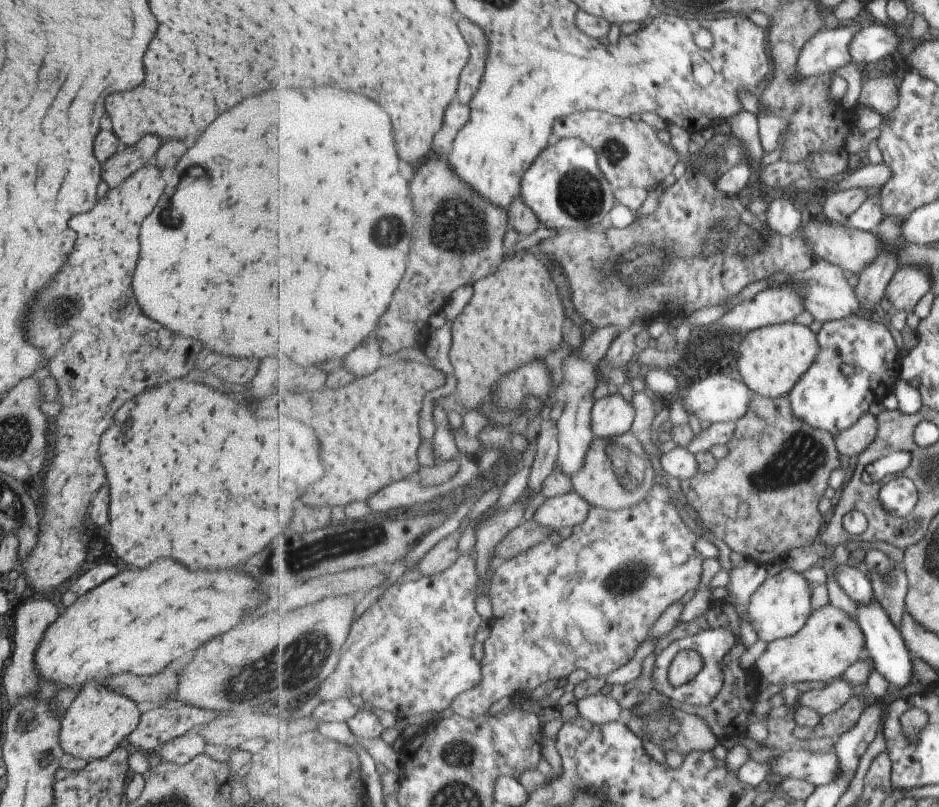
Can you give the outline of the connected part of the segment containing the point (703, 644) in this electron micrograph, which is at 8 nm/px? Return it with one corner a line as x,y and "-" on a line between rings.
709,629
700,632
697,637
697,651
704,662
721,664
739,642
739,637
729,629

